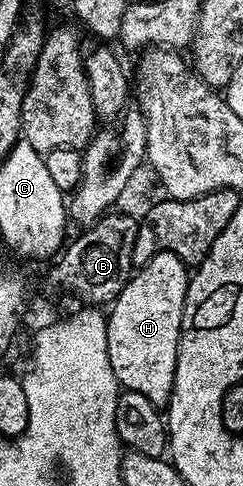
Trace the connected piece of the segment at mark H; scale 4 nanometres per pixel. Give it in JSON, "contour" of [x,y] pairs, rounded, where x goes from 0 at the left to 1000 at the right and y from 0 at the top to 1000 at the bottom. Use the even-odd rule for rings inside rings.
{"contour":[[[646,514],[642,527],[527,576],[523,591],[486,603],[436,648],[436,702],[469,776],[506,802],[584,809],[601,825],[663,842],[687,840],[716,800],[716,759],[778,572],[778,551],[716,521]]]}

